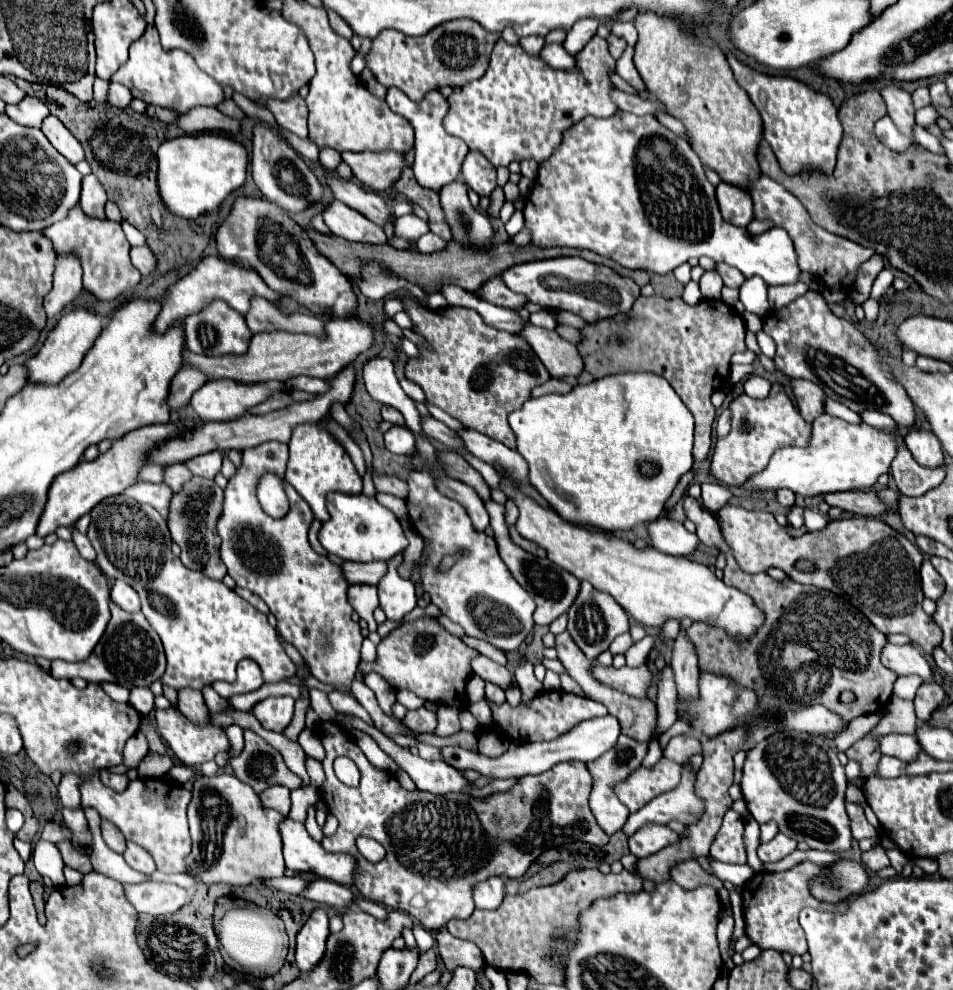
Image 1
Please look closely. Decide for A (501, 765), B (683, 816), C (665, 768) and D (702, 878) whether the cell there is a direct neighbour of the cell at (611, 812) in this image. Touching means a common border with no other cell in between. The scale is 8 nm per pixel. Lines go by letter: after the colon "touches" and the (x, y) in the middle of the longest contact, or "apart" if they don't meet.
A: touches (607, 750)
B: touches (626, 820)
C: touches (619, 782)
D: apart

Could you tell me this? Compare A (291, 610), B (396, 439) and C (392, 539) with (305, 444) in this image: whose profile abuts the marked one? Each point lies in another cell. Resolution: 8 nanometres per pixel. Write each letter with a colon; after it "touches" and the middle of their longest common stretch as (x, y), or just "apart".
A: touches (293, 486)
B: apart
C: touches (339, 492)

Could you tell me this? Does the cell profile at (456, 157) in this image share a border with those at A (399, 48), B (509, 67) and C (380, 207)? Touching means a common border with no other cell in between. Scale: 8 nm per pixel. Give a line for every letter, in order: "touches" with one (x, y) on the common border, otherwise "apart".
A: touches (408, 96)
B: touches (450, 132)
C: apart

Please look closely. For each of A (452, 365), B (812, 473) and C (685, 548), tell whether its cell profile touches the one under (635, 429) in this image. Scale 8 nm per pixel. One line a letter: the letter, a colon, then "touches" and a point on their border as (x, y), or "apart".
A: touches (511, 426)
B: apart
C: touches (655, 519)

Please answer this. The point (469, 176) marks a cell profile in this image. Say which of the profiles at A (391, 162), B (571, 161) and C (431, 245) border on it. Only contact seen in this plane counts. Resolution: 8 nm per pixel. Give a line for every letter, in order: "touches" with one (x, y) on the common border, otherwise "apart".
A: apart
B: apart
C: apart

